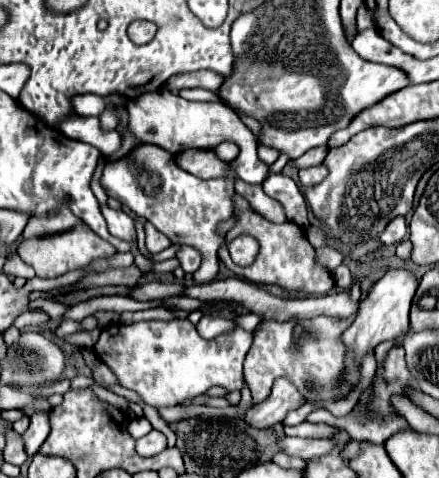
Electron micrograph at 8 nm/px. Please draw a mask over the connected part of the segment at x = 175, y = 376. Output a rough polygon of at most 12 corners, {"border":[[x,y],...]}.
{"border":[[115,323],[95,343],[147,405],[243,391],[253,333]]}

